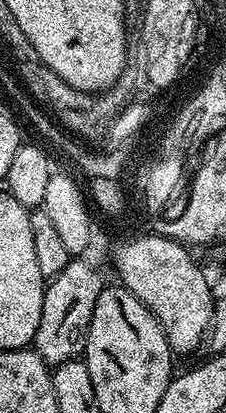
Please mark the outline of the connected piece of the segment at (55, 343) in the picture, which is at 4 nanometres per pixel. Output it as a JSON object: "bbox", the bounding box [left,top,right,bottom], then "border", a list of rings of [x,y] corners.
{"bbox":[31,260,103,367],"border":[[[85,260],[69,261],[59,276],[48,279],[45,288],[42,316],[31,346],[50,367],[69,362],[85,352],[91,316],[95,316],[95,300],[99,300],[103,281],[100,272],[91,263],[81,261]]]}

